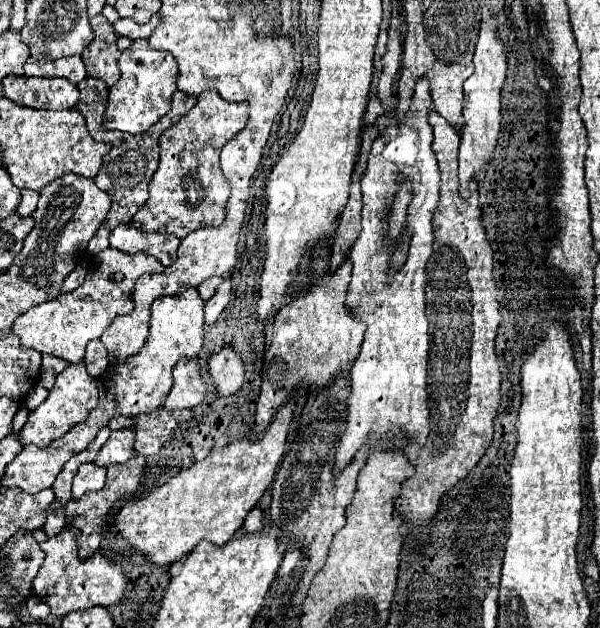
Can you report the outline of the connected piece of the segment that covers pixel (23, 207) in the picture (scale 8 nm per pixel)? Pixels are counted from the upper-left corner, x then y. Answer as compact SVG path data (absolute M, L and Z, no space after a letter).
M22 191L22 201L18 205L18 215L32 215L38 203L38 193L36 191Z

